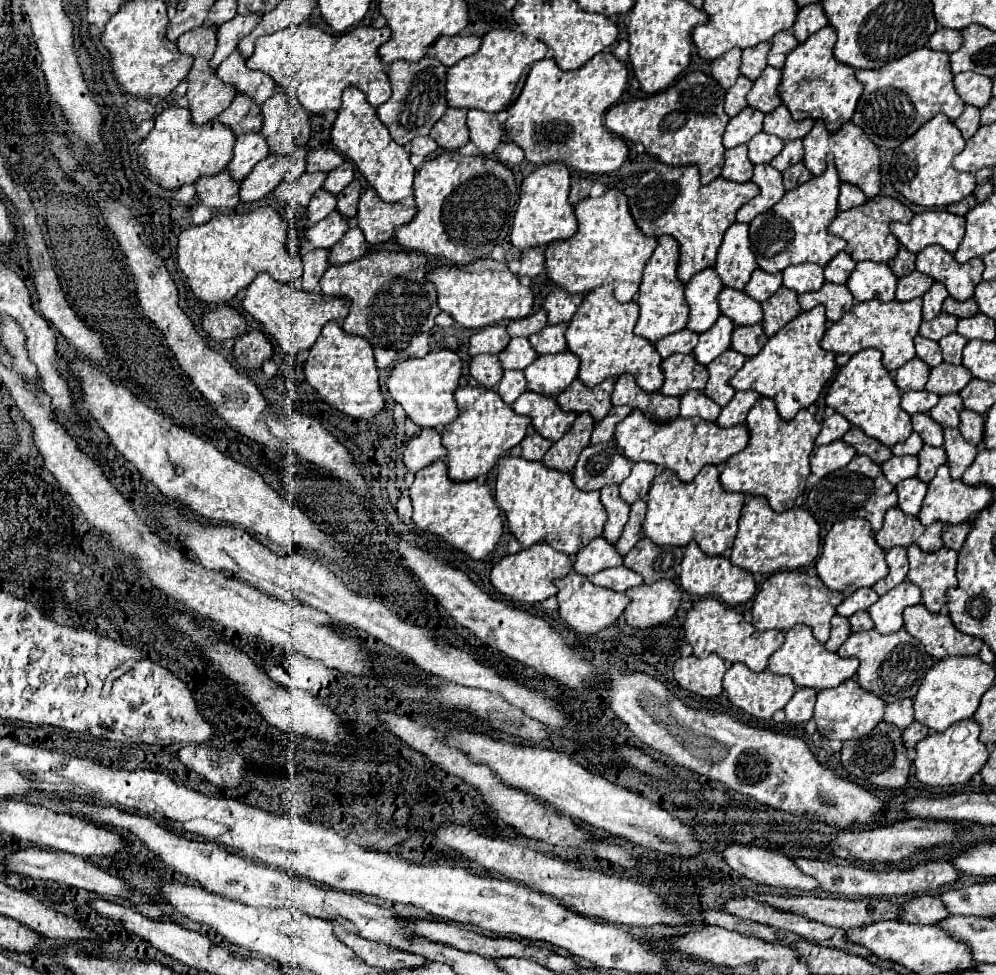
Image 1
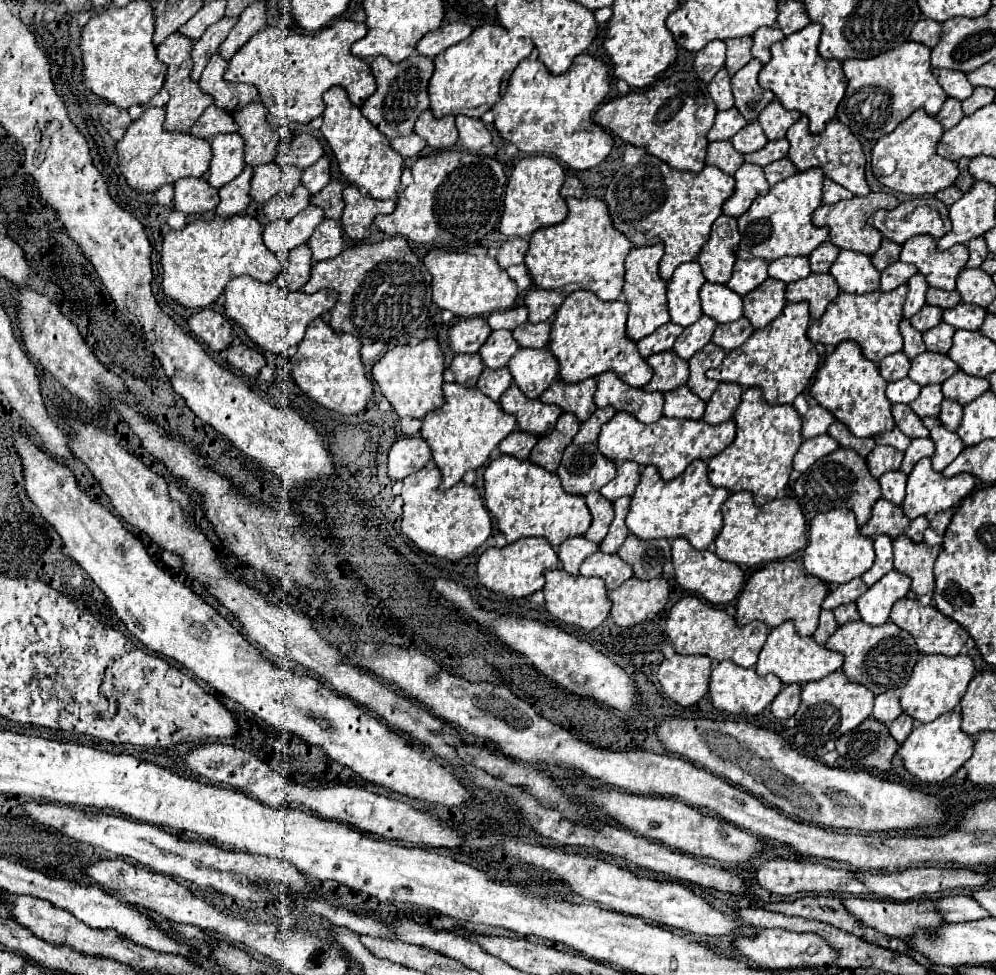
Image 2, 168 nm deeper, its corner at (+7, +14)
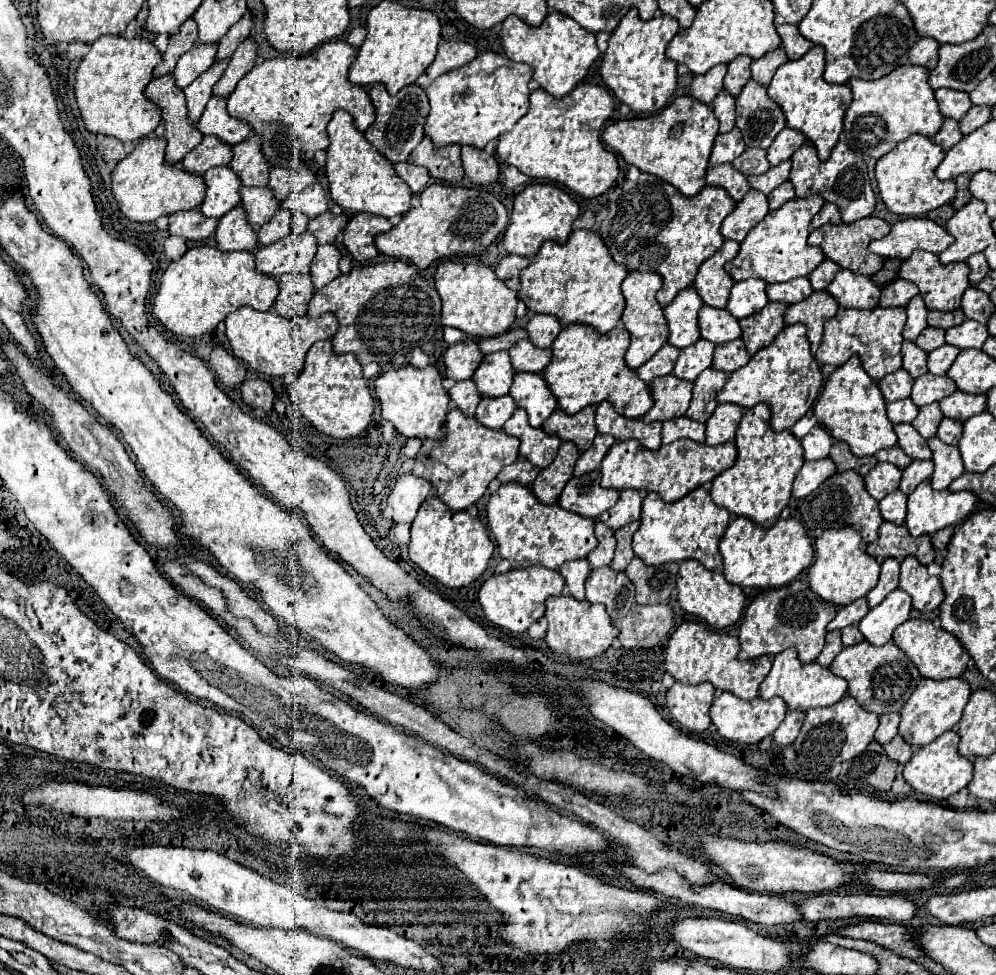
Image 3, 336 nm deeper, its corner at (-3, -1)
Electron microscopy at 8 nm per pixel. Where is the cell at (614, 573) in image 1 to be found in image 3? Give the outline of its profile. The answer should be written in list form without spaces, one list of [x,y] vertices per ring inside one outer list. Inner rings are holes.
[[[610,566],[594,568],[586,580],[586,600],[602,602],[610,618],[622,618],[634,604],[634,584]]]

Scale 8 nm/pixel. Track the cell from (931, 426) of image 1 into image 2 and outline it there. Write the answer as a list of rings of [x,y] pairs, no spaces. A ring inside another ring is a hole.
[[[898,403],[898,405],[892,405],[892,417],[894,417],[894,423],[896,427],[906,433],[908,437],[916,439],[916,437],[928,437],[928,429],[922,425],[920,417],[914,415],[914,411],[904,405],[904,403]]]

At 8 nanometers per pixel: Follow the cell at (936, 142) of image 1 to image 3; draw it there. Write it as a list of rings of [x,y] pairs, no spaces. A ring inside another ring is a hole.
[[[914,134],[908,140],[900,142],[892,152],[882,156],[876,164],[876,180],[878,190],[888,206],[890,212],[906,214],[906,216],[920,216],[928,214],[930,210],[950,204],[956,198],[956,182],[952,180],[938,180],[934,170],[944,160],[946,152],[930,138],[922,134]]]

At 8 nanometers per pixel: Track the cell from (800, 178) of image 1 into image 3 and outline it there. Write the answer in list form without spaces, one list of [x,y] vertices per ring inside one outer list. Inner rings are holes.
[[[790,182],[780,184],[780,186],[770,194],[770,210],[780,208],[784,202],[792,200],[794,196],[796,196],[796,192],[794,192],[794,188],[792,188],[792,184],[790,184]]]

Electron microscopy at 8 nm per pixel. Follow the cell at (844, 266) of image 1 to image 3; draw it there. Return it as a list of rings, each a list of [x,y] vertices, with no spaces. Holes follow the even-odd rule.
[[[824,260],[808,278],[810,278],[810,282],[812,282],[812,288],[814,290],[826,290],[828,288],[828,284],[834,280],[834,276],[840,272],[842,268],[840,266],[836,266],[836,262],[832,262],[832,260]]]

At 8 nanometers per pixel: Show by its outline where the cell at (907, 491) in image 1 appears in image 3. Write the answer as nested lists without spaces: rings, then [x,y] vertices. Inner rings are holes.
[[[900,490],[888,494],[880,502],[882,518],[888,520],[888,522],[894,522],[894,524],[904,524],[904,518],[906,518],[906,502],[908,502],[908,496],[902,494]]]

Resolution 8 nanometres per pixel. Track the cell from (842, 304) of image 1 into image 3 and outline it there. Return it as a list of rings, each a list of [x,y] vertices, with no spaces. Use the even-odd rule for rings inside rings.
[[[812,292],[812,296],[802,300],[800,304],[790,304],[788,312],[784,314],[784,320],[786,324],[796,324],[796,322],[806,324],[808,328],[806,336],[810,344],[816,348],[822,340],[826,320],[834,318],[836,312],[838,304],[832,296],[828,296],[828,292]]]

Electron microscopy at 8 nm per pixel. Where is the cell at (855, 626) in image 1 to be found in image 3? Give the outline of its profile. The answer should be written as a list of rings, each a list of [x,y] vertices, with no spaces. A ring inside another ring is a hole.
[[[856,624],[842,628],[842,642],[844,642],[844,646],[858,644],[858,642],[862,642],[862,640],[864,640],[864,634],[858,630]]]

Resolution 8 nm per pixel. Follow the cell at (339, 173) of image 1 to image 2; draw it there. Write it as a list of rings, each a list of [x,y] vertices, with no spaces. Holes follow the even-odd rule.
[[[320,157],[314,165],[306,167],[302,173],[302,185],[314,195],[330,183],[330,161],[328,157]]]

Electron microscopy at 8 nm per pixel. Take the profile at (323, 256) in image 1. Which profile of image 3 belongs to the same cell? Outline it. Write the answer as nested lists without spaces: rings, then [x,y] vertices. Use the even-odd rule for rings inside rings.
[[[286,274],[280,278],[280,294],[276,298],[274,310],[280,316],[302,316],[308,310],[308,302],[314,294],[310,274]]]

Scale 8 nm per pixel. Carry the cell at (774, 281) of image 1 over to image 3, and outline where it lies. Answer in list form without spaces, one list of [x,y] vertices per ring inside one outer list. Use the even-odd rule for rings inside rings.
[[[764,280],[736,282],[730,292],[728,306],[726,306],[728,312],[736,318],[752,316],[754,312],[764,308],[764,304],[770,302],[766,296],[766,288],[768,288],[768,282],[764,282]]]

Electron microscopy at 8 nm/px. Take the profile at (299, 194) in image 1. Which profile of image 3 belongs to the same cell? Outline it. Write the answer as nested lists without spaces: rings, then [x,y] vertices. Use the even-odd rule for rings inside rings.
[[[268,186],[242,188],[240,196],[242,196],[242,206],[248,212],[248,222],[252,226],[266,224],[282,208],[282,202],[276,200],[276,196],[272,196],[272,190]]]

